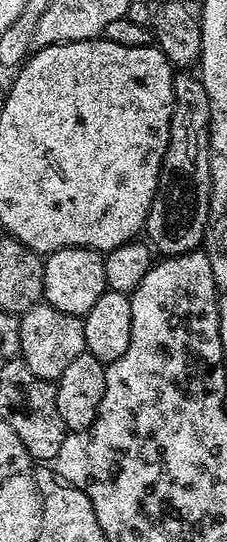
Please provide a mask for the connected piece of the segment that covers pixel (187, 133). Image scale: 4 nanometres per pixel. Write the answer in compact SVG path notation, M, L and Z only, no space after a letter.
M191 71L175 73L173 83L173 115L169 127L169 147L163 156L159 172L159 186L147 216L145 237L156 254L164 258L180 257L183 253L194 253L202 246L207 231L207 216L211 206L211 100L202 80Z

